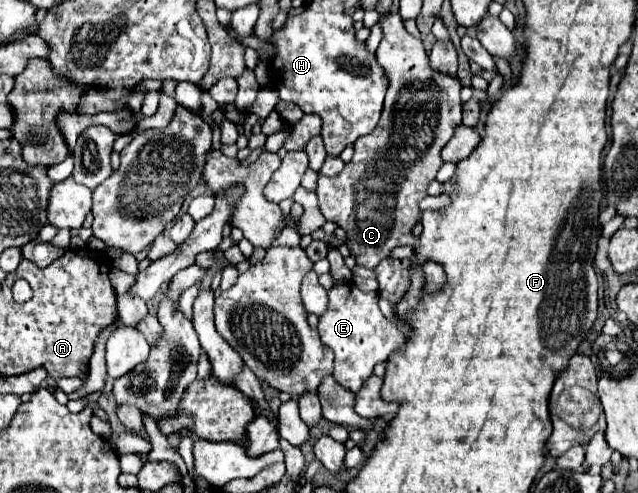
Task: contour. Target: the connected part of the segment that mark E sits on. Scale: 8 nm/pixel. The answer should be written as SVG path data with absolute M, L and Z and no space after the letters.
M346 283L342 287L332 287L328 291L328 299L328 311L318 323L320 341L336 355L334 379L344 389L356 393L372 375L376 363L386 361L394 351L404 347L406 335L380 313L376 291L362 293L358 287L354 287L354 283Z

